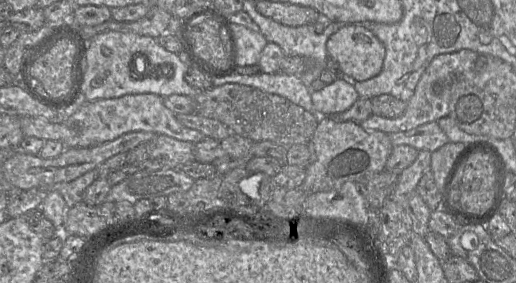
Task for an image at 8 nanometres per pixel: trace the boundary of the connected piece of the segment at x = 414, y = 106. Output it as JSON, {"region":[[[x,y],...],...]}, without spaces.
{"region":[[[469,49],[437,55],[420,77],[414,94],[407,102],[406,110],[401,116],[385,118],[371,114],[366,120],[358,124],[366,130],[378,130],[392,134],[409,131],[425,123],[438,121],[448,116],[453,83],[461,74],[470,72],[474,68],[479,55],[477,52]]]}

